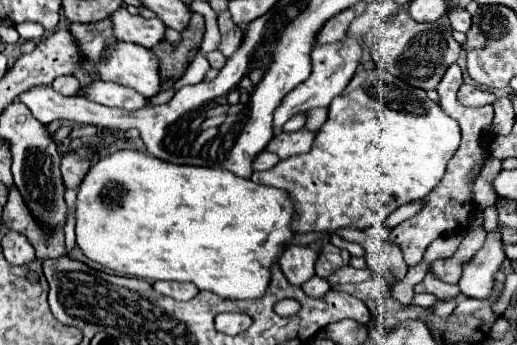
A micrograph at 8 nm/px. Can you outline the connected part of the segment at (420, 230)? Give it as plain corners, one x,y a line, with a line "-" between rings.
454,63
444,73
444,77
438,83
436,91
440,95
440,107
442,107
442,111
460,123
462,143
460,143
458,151
454,153
454,157
450,159
450,163
446,167
446,175
440,181
440,185
430,195
426,195
426,199
424,199
426,201
426,207
418,215
414,215
412,219
408,219
408,221
400,223
398,227
394,227
392,229
392,235
390,235
390,239
396,241
402,247
402,253
404,253
404,259
406,259
406,265
408,267
414,267
414,265
418,265
422,261
422,255
424,255
426,247
434,239
438,239
444,233
452,233
456,229
466,227
468,217
474,213
470,171
488,153
488,149
484,147
484,129
492,123
494,109
492,109
492,105
484,105
484,107
478,107
478,109
470,109
470,107
460,105
458,99
456,99
456,93
458,93
458,87
460,85
462,85
462,71
460,71
458,63

